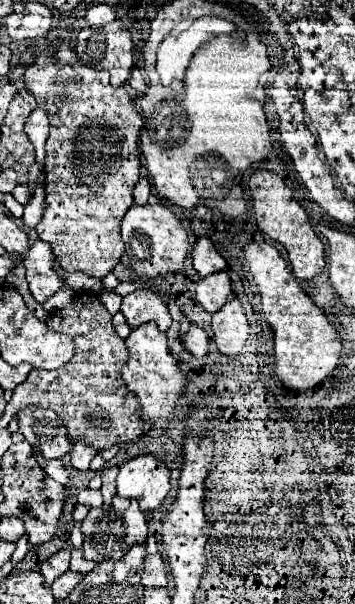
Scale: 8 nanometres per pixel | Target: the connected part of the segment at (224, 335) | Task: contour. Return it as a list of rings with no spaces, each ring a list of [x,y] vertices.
[[[237,298],[229,300],[219,312],[213,314],[213,338],[223,356],[235,358],[241,354],[247,336],[249,336],[249,322]]]

